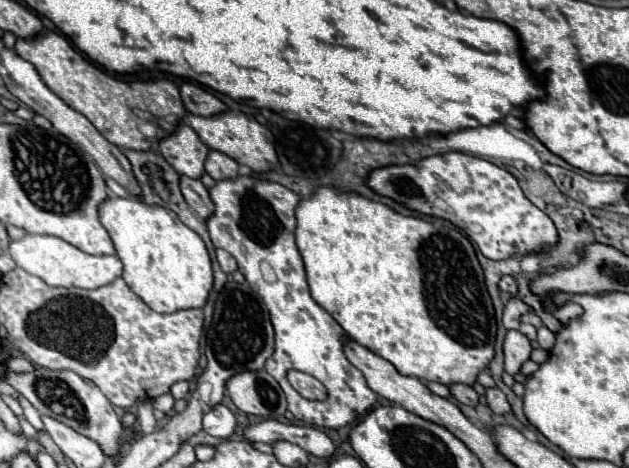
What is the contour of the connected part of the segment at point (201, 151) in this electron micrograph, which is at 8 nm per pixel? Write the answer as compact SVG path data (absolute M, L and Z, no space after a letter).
M179 122L177 130L159 142L159 152L179 174L199 178L205 172L203 164L209 148L187 122Z

